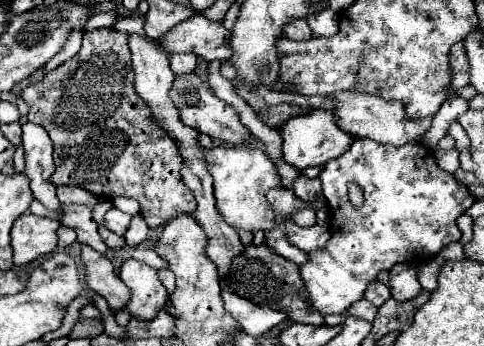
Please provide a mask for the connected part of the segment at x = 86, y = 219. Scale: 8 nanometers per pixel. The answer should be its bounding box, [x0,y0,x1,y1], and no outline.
[60,205,108,255]

